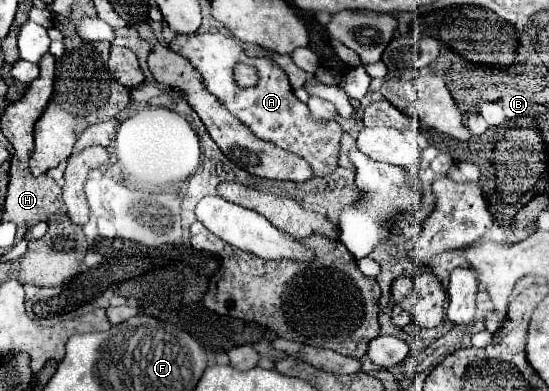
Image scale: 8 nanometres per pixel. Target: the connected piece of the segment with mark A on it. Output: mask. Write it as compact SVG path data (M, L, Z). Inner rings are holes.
M195 33L195 35L175 35L169 47L187 57L197 71L201 71L205 79L205 87L209 93L213 93L235 117L241 117L241 121L259 137L265 141L275 143L277 147L291 151L295 155L301 155L307 159L307 163L313 169L315 177L325 177L337 169L339 161L339 141L343 135L343 129L337 121L329 123L315 123L309 115L309 109L305 103L301 103L289 85L289 79L285 71L273 63L269 57L247 57L241 49L239 41L231 35L223 33ZM241 61L247 61L247 65L253 65L259 71L259 83L251 89L241 89L235 85L233 79L233 67Z

